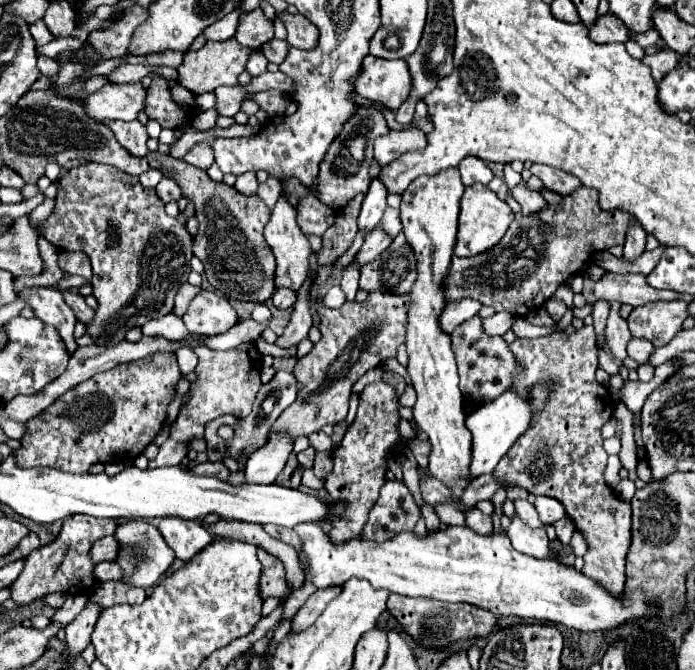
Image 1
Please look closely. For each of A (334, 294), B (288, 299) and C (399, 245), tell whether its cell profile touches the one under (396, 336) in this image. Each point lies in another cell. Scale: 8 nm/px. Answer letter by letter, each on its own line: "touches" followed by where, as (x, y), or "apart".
A: touches (331, 307)
B: apart
C: touches (389, 292)

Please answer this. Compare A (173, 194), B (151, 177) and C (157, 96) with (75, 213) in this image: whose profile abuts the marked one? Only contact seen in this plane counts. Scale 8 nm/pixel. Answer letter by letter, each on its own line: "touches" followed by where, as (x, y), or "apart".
A: touches (158, 196)
B: touches (144, 184)
C: apart

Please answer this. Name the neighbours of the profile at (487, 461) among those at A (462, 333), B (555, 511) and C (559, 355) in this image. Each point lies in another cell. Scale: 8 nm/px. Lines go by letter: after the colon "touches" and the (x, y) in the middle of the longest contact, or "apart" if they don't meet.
A: touches (500, 394)
B: apart
C: touches (525, 429)

